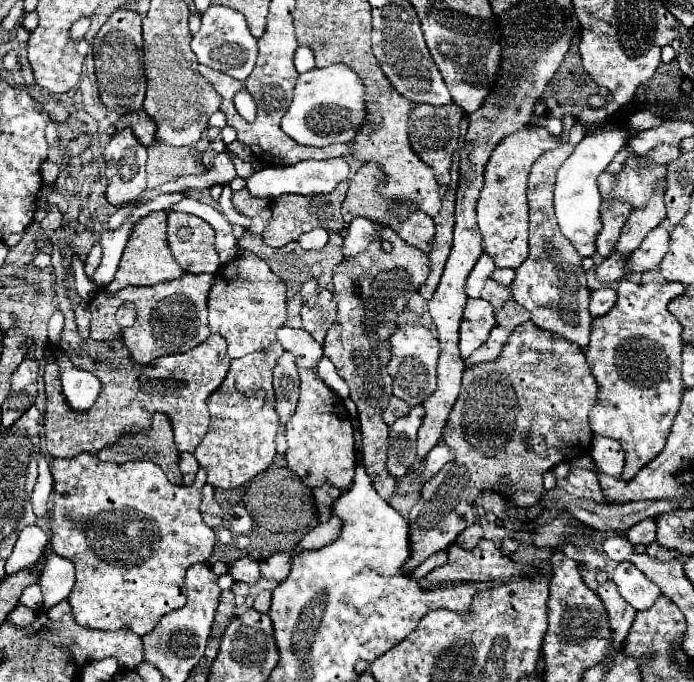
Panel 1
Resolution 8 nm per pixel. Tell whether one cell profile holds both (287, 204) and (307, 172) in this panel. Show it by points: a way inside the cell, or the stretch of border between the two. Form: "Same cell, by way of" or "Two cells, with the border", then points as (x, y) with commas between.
Two cells, with the border (270, 200), (284, 194), (317, 196), (331, 193), (341, 181), (349, 180)

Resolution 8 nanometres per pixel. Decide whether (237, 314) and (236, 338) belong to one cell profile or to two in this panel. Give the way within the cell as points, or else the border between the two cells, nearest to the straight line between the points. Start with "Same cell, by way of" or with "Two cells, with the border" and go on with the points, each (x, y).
Same cell, by way of (231, 326)

